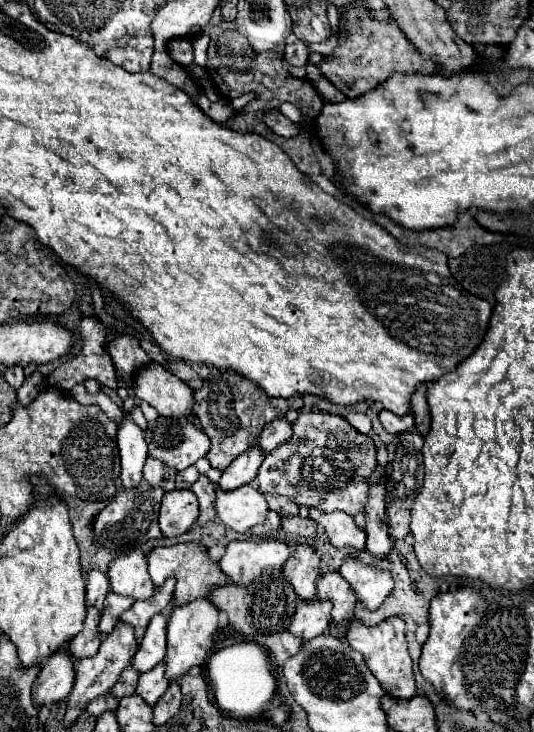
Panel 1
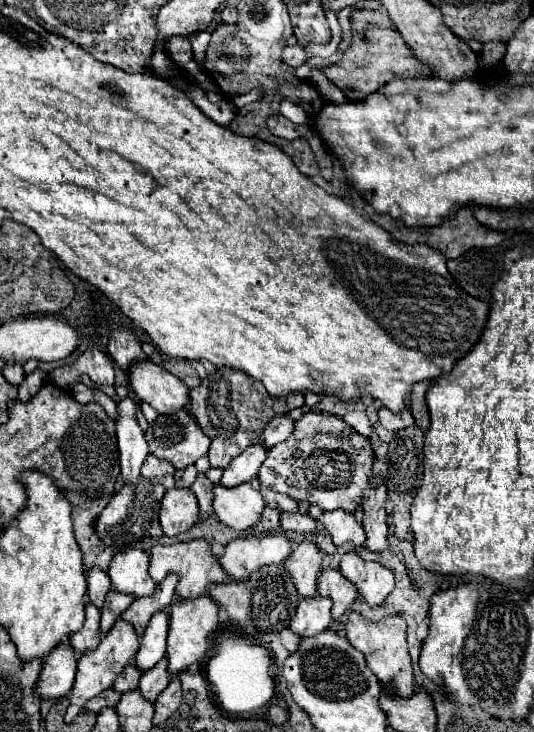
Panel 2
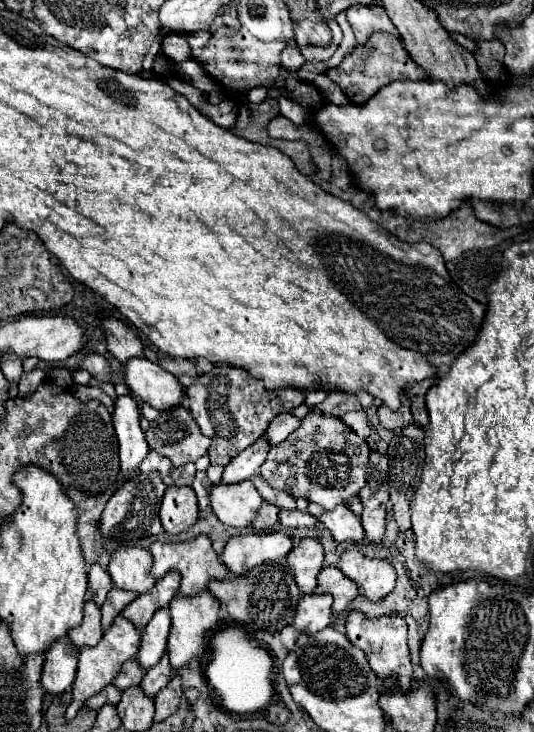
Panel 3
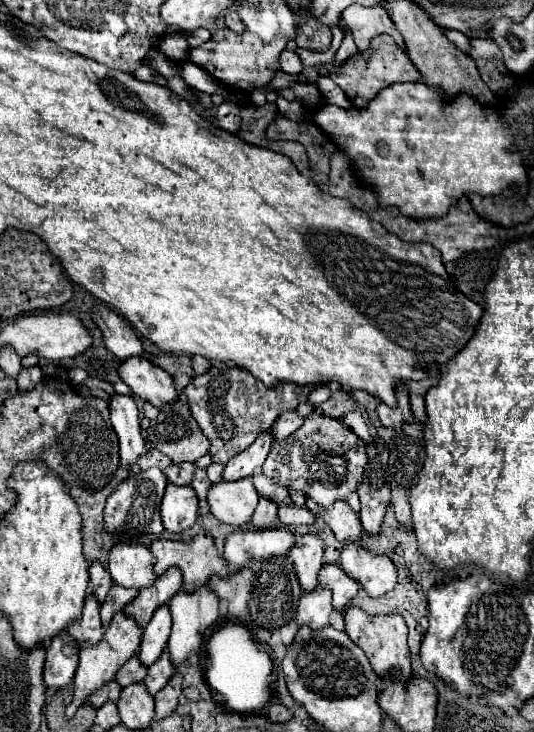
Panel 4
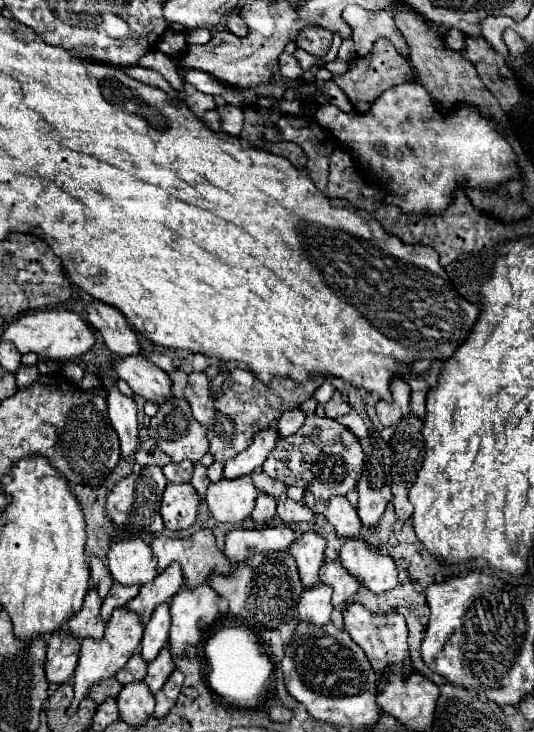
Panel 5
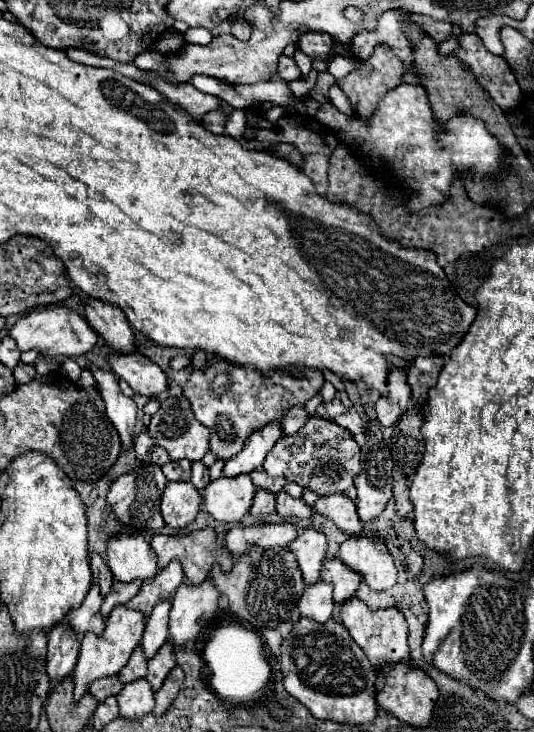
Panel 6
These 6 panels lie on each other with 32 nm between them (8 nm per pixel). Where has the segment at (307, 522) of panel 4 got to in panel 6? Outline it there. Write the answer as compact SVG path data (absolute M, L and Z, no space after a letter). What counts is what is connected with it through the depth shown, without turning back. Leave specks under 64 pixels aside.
M284 490L276 496L276 512L284 520L312 520L312 510L304 500L290 498Z

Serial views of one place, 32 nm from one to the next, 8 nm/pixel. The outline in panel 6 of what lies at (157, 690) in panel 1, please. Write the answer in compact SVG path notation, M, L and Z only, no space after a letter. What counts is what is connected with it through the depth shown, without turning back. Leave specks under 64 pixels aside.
M166 642L166 644L158 650L158 654L156 654L152 660L148 660L146 680L150 682L150 686L152 686L154 692L162 686L162 682L166 680L166 676L170 674L170 670L172 670L174 666L176 666L176 662L174 662L174 648L172 648L170 642Z

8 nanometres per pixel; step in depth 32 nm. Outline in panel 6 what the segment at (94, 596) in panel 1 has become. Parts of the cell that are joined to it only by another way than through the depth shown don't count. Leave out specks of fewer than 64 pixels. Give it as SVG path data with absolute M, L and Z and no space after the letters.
M90 554L90 568L92 568L92 584L98 584L102 596L106 596L114 582L110 568L98 554Z

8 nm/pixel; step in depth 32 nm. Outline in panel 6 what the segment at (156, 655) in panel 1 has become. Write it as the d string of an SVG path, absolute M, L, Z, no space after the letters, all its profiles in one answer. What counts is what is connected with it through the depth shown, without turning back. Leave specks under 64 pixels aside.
M162 600L160 604L154 606L150 620L146 622L146 630L144 630L144 638L142 638L142 650L144 650L144 656L148 660L168 640L168 612L170 612L170 602Z

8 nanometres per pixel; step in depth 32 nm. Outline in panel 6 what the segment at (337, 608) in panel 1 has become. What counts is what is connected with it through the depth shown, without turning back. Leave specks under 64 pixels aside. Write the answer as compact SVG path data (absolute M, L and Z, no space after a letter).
M340 558L324 560L320 580L334 584L334 604L344 604L346 600L350 600L360 586L360 576L344 566Z

